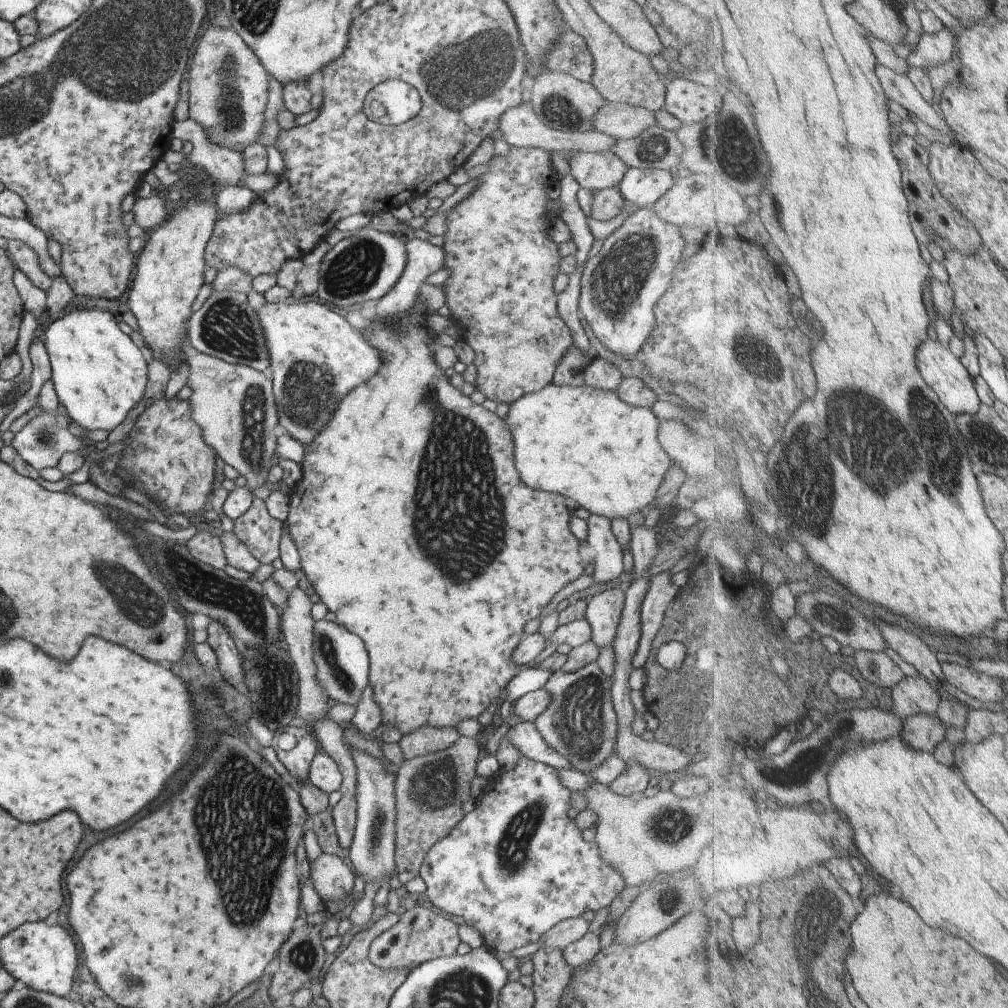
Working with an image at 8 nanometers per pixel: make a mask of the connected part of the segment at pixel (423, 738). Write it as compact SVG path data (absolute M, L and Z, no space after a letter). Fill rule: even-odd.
M423 726L417 732L402 736L398 744L402 758L404 760L413 760L417 756L427 756L427 754L448 749L459 738L459 734L454 728Z

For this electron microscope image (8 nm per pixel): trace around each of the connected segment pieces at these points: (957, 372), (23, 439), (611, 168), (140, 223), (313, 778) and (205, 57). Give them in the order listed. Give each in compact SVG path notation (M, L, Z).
M927 341L920 347L917 354L917 365L921 375L936 392L939 399L949 408L952 414L977 414L982 406L979 394L975 390L973 378L967 372L967 368L961 364L961 360L937 341Z
M35 414L33 420L29 420L19 432L13 434L11 441L11 448L15 450L15 454L21 456L21 460L25 464L29 464L35 470L41 468L53 468L58 464L59 458L65 452L77 450L78 440L73 437L67 430L67 426L58 426L55 421L56 415L54 414Z
M610 150L572 153L567 157L567 161L569 173L578 186L591 192L618 186L627 168Z
M154 191L147 198L136 199L131 208L131 214L134 218L133 224L148 232L161 226L169 218L163 197L159 197Z
M319 749L307 770L307 780L322 794L329 795L339 790L342 777L337 764Z
M207 26L195 46L191 66L187 78L187 119L201 126L211 144L219 148L227 148L237 154L245 150L245 146L257 143L257 136L263 128L263 112L268 100L269 78L256 55L243 43L243 40L231 29Z

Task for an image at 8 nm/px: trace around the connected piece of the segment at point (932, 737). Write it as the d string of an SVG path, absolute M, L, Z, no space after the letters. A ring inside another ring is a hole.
M931 714L909 716L905 719L905 726L901 732L901 740L907 742L915 750L933 752L941 742L945 742L947 730L939 718Z

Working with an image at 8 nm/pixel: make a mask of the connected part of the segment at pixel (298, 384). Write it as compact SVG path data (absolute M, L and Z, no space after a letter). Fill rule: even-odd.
M290 299L281 303L263 304L257 308L257 320L261 326L261 334L265 340L267 356L269 356L269 377L272 380L272 394L276 409L278 431L284 432L292 439L299 442L303 448L311 444L313 436L321 426L325 426L329 414L333 412L333 398L339 402L339 398L349 392L353 386L365 382L375 374L377 368L381 368L381 354L363 338L363 334L357 328L351 326L343 316L335 314L326 308L326 305L319 302L295 302ZM321 380L325 380L325 390L319 390Z

